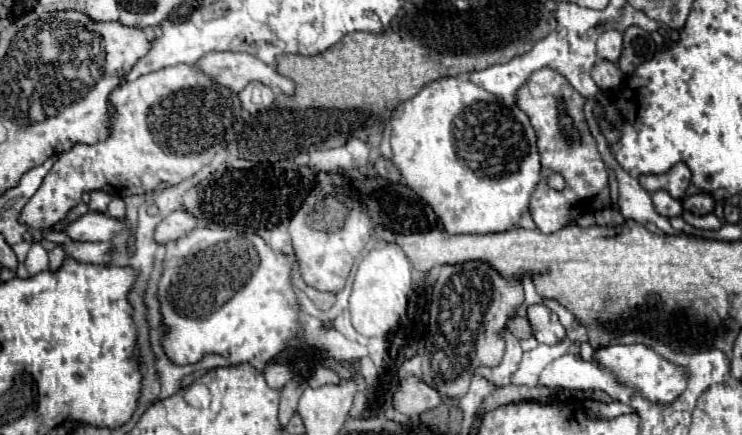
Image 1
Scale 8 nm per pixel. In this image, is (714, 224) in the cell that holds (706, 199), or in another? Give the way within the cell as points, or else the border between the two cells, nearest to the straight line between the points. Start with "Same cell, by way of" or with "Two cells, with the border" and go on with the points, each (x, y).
Two cells, with the border (683, 211), (688, 211), (690, 214), (695, 214), (696, 216), (705, 216), (706, 214), (713, 213)

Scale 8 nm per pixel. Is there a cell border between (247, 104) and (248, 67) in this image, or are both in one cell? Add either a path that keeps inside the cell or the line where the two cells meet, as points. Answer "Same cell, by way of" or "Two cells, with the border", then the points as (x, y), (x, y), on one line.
Two cells, with the border (237, 93), (243, 90), (250, 82), (263, 82), (266, 86), (273, 88), (275, 93)

